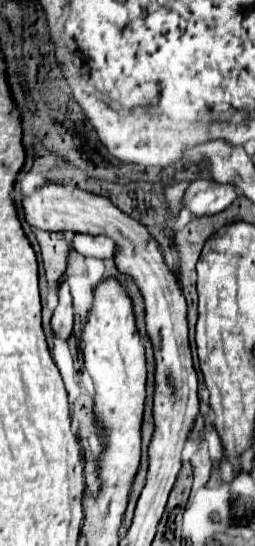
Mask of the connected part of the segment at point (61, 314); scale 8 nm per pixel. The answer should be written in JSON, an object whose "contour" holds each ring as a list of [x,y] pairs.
{"contour":[[[63,282],[59,288],[59,304],[51,316],[51,328],[55,336],[59,336],[61,340],[69,340],[73,330],[73,304],[67,282]]]}

